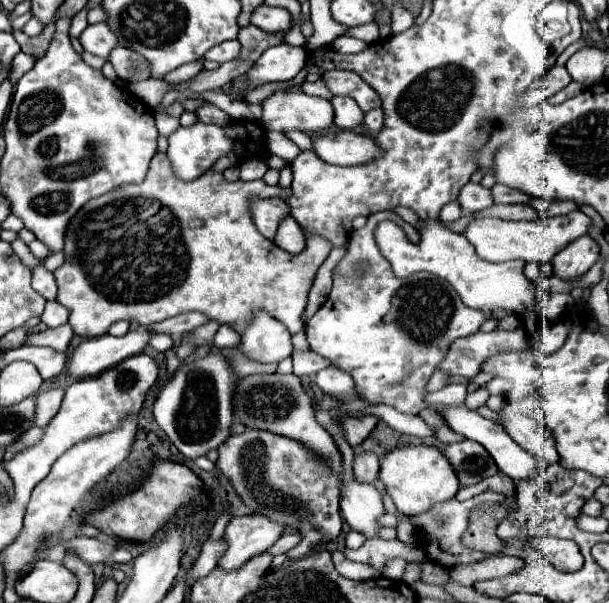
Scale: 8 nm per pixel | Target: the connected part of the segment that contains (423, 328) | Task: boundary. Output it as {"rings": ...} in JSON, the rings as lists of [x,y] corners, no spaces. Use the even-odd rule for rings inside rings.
{"rings":[[[383,211],[369,215],[367,225],[353,231],[353,247],[349,241],[349,253],[333,271],[333,289],[319,311],[307,321],[305,333],[315,353],[331,359],[335,367],[353,377],[355,387],[365,401],[385,403],[401,413],[417,415],[425,407],[425,383],[433,375],[437,363],[445,357],[449,343],[457,337],[477,333],[487,321],[487,313],[469,309],[453,287],[435,275],[415,273],[407,279],[397,279],[373,237],[377,223],[387,219],[401,225],[409,241],[419,241],[417,229],[395,213]],[[363,265],[365,269],[359,273],[359,267]],[[387,313],[387,319],[395,321],[395,325],[385,325],[383,317]]]}

